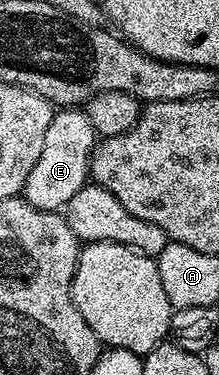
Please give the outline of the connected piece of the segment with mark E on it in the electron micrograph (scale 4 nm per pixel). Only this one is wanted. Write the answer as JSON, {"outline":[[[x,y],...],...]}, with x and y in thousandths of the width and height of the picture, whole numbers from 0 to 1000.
{"outline":[[[301,283],[251,296],[237,325],[201,357],[201,400],[128,464],[128,485],[96,520],[146,549],[192,565],[260,565],[297,557],[301,541],[402,485],[411,464],[411,413],[429,408],[438,355],[393,312],[388,296],[338,283]]]}

